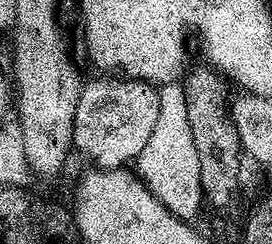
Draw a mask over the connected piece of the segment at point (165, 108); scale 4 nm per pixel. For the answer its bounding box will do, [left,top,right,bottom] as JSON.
[135,81,203,220]

